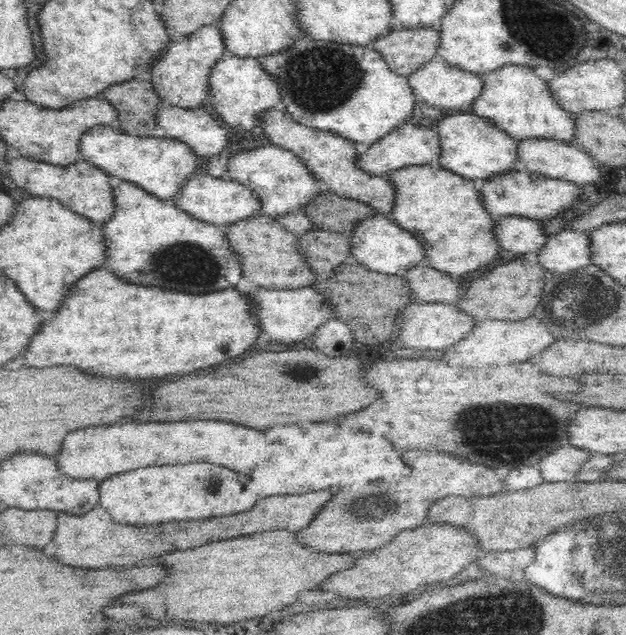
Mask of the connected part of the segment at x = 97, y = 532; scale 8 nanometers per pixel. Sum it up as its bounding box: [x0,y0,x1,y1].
[52,490,330,568]

